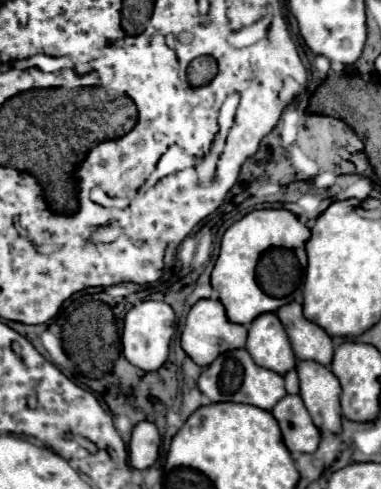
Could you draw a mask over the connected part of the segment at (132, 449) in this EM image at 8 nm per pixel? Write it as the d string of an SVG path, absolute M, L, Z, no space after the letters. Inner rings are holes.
M141 421L135 425L129 441L129 463L135 469L147 469L159 455L159 431L153 423Z

